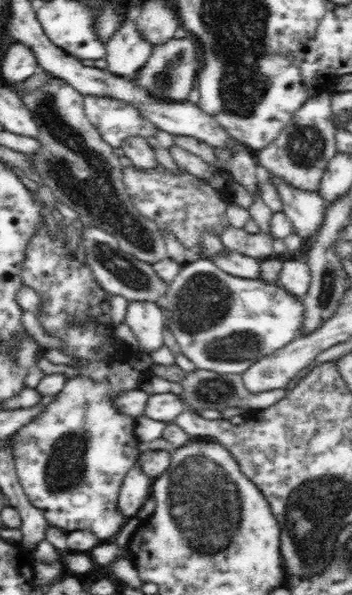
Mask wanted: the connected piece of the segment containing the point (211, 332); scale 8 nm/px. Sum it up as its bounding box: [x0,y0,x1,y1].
[167,258,305,374]

